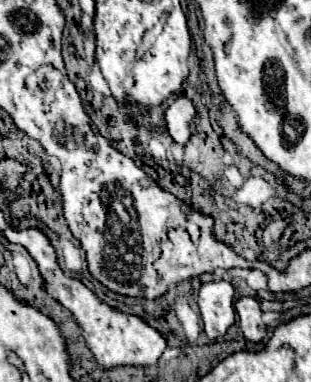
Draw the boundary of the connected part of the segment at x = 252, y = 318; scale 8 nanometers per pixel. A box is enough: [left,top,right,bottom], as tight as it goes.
[236,298,266,342]

